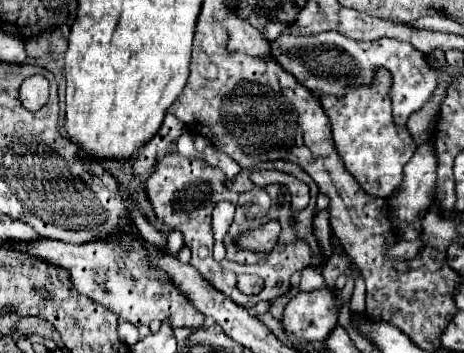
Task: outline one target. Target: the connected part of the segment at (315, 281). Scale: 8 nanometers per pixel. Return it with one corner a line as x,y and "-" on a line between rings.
307,270
305,278
301,280
299,290
317,290
317,288
323,288
323,286
327,286
325,278
321,274
317,274
315,270

